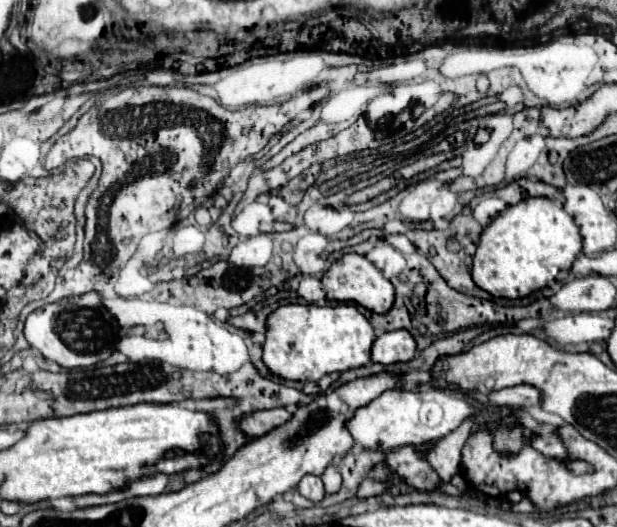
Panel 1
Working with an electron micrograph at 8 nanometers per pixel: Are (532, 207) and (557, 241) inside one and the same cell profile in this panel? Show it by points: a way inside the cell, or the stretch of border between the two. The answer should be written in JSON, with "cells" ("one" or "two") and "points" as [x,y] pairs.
{"cells":"one","points":[[545,223]]}

